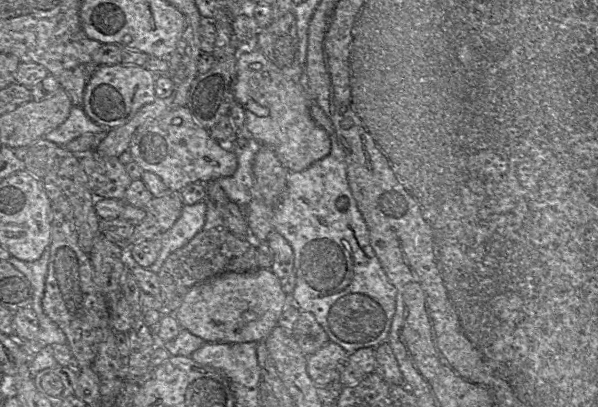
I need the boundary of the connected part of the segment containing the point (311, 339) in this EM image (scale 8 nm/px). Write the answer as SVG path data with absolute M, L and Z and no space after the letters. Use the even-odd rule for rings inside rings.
M307 311L300 312L292 330L292 335L306 356L316 353L329 342L324 329L317 322L314 315Z

